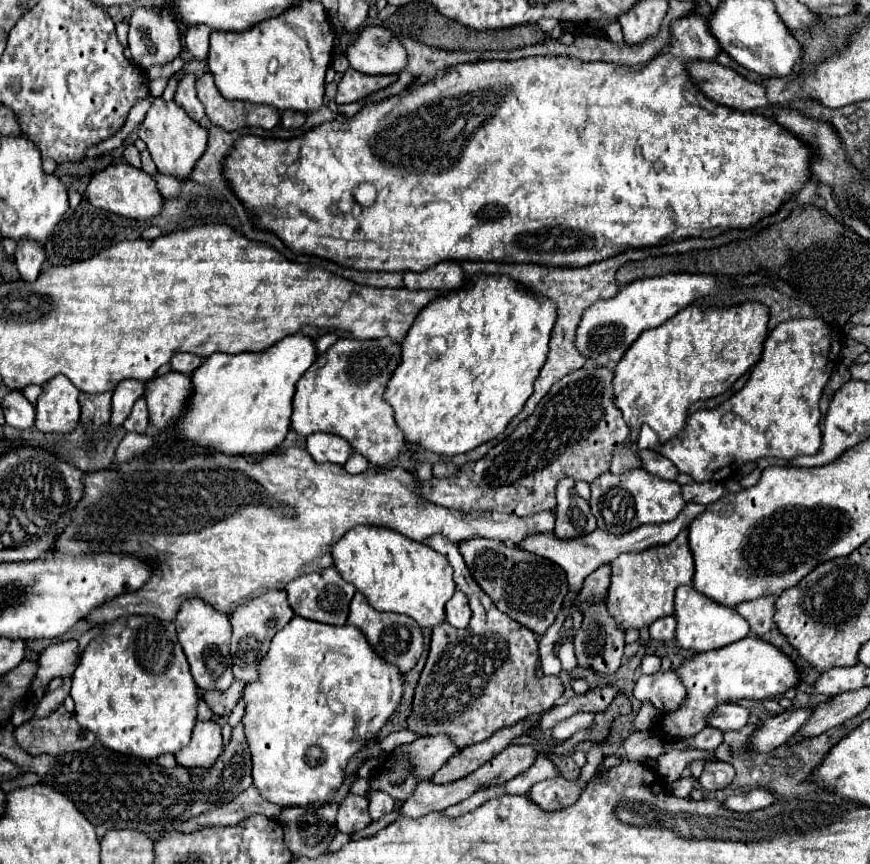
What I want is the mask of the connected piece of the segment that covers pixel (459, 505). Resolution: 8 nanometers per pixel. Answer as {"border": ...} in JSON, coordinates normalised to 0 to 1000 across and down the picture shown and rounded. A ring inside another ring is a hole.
{"border":[[[678,424],[644,438],[621,463],[609,484],[598,488],[593,498],[570,514],[556,530],[540,535],[526,544],[526,551],[520,553],[497,553],[494,558],[483,558],[483,567],[487,574],[506,586],[522,588],[526,593],[579,593],[591,597],[609,597],[623,590],[639,590],[639,560],[644,553],[660,553],[680,558],[685,551],[701,542],[701,532],[706,528],[706,519],[717,516],[724,498],[715,484],[715,479],[703,470],[703,428]]]}

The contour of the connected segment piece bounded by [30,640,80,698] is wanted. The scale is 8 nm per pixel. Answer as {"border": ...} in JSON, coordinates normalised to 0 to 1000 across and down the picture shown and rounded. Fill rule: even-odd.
{"border":[[[76,741],[55,748],[46,762],[44,762],[44,780],[37,789],[34,803],[41,808],[51,806],[51,794],[64,785],[64,782],[83,782],[87,771],[92,766],[92,755],[90,755],[90,743],[87,741]]]}

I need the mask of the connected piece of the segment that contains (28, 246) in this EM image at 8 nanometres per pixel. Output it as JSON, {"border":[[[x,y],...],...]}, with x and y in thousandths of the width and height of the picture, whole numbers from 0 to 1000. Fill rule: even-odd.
{"border":[[[23,280],[23,285],[18,285],[16,301],[23,322],[28,326],[41,326],[51,303],[51,289],[48,285],[41,285],[41,280]]]}

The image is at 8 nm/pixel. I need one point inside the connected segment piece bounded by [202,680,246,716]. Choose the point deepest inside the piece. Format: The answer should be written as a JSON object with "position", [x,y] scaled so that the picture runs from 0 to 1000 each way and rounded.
{"position":[254,811]}

